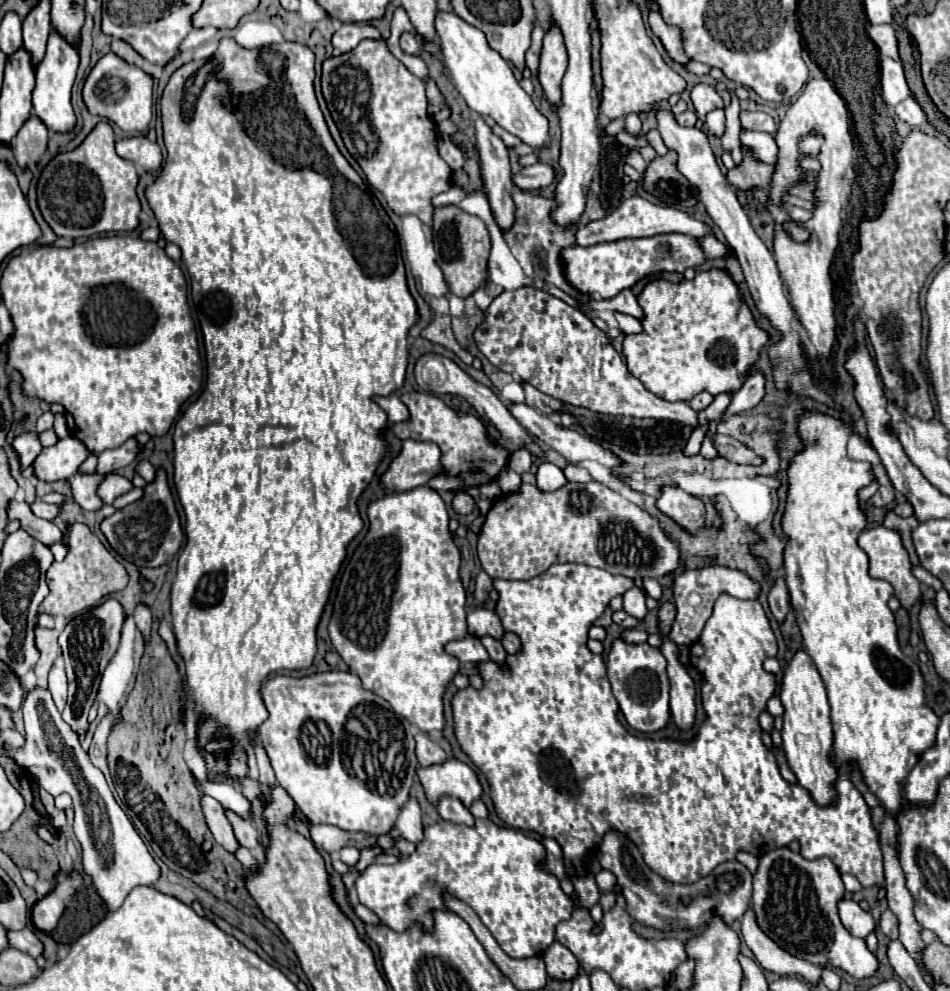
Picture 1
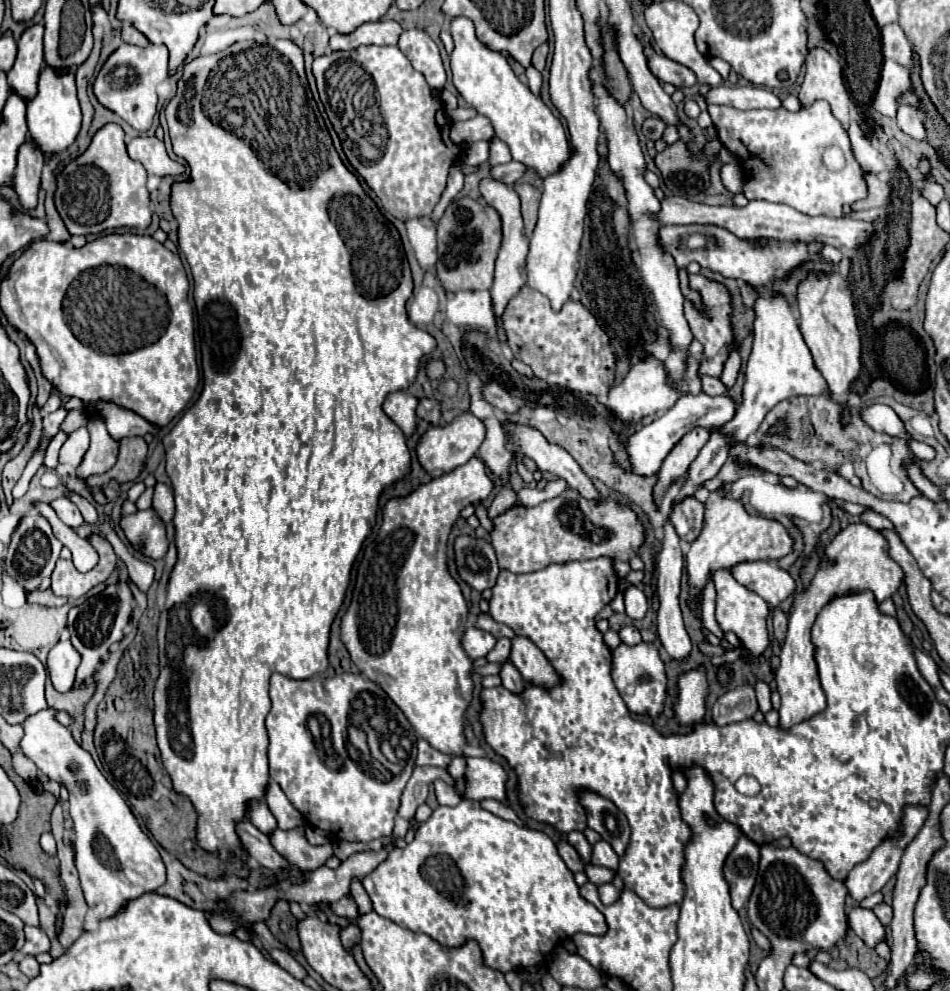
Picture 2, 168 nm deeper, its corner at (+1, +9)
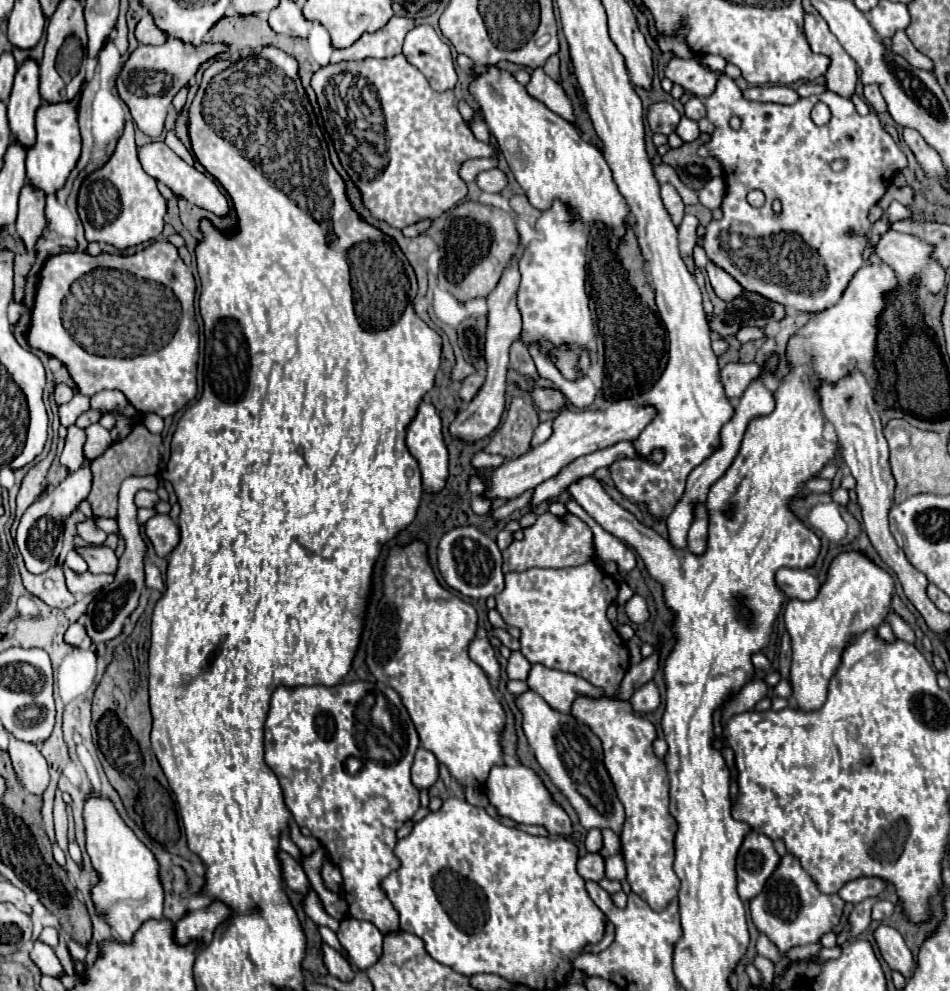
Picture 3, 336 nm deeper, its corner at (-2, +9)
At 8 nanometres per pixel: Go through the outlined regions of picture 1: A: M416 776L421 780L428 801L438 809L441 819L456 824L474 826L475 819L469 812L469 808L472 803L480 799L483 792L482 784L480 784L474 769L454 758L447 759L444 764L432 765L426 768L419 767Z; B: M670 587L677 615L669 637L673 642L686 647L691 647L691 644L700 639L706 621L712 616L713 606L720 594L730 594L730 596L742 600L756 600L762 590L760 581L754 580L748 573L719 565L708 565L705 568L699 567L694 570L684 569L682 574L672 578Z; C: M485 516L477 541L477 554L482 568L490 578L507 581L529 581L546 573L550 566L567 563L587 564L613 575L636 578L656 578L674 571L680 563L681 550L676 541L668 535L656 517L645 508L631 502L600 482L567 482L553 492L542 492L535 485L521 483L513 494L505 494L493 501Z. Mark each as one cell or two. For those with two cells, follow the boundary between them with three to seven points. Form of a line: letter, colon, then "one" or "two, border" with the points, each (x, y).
A: two, border (434, 804), (442, 796), (450, 796), (455, 797), (468, 808)
B: one
C: one

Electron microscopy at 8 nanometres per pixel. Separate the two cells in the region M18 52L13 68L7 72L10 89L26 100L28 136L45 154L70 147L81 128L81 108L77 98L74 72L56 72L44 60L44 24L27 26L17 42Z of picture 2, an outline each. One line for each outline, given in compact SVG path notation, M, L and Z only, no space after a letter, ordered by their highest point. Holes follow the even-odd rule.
M44 24L27 26L17 42L18 52L13 68L7 72L10 89L24 100L37 93L39 73L44 67Z
M44 64L38 77L37 93L26 100L26 121L28 136L45 154L54 154L70 147L76 140L81 128L81 108L77 98L74 72L56 72L50 65Z

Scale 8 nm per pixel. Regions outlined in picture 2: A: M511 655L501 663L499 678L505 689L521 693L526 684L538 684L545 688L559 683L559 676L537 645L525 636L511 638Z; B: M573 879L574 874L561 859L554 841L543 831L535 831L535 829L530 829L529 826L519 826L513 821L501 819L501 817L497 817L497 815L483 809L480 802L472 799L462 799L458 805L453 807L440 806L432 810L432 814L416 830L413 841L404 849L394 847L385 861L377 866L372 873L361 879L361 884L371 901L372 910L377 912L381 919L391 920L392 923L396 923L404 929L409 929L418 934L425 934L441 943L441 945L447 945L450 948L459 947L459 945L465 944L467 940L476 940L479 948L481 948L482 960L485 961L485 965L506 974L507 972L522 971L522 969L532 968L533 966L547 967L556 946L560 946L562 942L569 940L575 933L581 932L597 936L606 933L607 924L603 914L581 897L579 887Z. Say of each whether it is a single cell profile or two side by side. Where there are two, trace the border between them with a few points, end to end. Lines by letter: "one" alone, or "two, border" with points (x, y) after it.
A: two, border (510, 657), (510, 661), (520, 673), (525, 684)
B: one

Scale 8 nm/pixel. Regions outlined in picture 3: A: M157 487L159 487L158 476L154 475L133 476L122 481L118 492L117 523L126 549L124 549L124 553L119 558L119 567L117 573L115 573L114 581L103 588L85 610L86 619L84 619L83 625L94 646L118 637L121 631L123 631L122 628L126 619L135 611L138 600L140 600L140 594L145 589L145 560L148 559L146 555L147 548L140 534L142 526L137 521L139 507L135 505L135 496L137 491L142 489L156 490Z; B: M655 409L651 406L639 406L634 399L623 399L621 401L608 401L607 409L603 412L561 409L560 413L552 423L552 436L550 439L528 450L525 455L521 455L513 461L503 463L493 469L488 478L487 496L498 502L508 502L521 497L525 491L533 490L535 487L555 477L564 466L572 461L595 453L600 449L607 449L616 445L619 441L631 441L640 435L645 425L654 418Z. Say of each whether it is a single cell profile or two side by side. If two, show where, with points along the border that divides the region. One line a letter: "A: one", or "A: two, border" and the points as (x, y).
A: one
B: one

